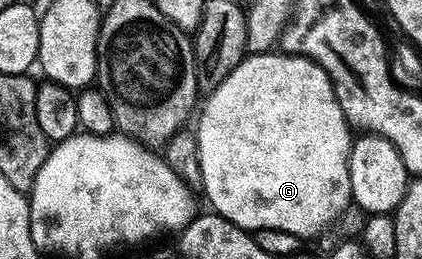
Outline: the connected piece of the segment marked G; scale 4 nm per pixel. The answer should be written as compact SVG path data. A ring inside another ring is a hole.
M279 51L257 52L245 55L241 62L223 82L207 93L208 100L199 109L200 121L194 125L196 145L200 156L200 184L212 203L211 211L217 216L226 218L232 224L256 233L258 230L282 230L286 234L294 234L301 238L316 236L324 232L347 208L352 204L352 187L350 186L350 170L348 169L348 155L352 152L353 133L350 131L348 119L342 114L342 106L332 88L332 79L314 61L307 60L304 56L281 54Z

